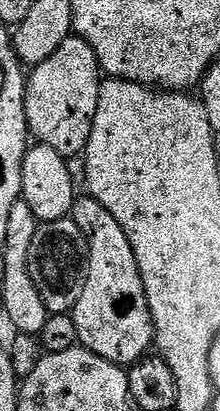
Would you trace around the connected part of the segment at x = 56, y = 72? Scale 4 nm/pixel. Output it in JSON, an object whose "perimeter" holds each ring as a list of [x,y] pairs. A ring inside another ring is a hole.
{"perimeter":[[[71,35],[43,63],[32,66],[25,83],[25,110],[30,134],[40,144],[59,151],[64,157],[82,156],[87,147],[87,139],[91,139],[91,123],[95,123],[95,107],[99,107],[99,91],[103,84],[103,73],[97,64],[97,56],[89,41]]]}

